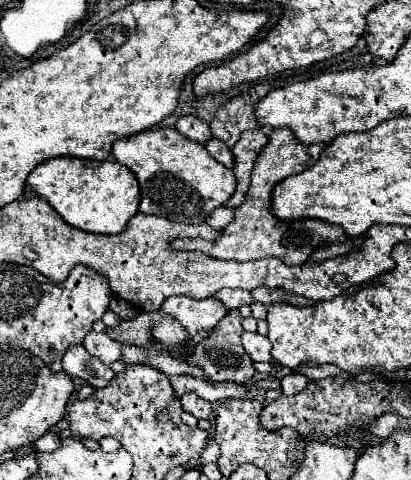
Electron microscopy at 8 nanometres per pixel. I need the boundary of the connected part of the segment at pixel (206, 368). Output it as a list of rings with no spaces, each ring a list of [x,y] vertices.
[[[229,311],[217,323],[217,327],[209,333],[209,337],[195,343],[193,355],[187,359],[187,363],[191,367],[203,369],[203,373],[213,381],[235,381],[235,383],[241,383],[241,385],[249,383],[253,379],[253,375],[255,375],[255,367],[253,367],[251,357],[245,353],[245,349],[241,345],[241,333],[243,333],[241,319],[243,317],[239,315],[239,311]]]

